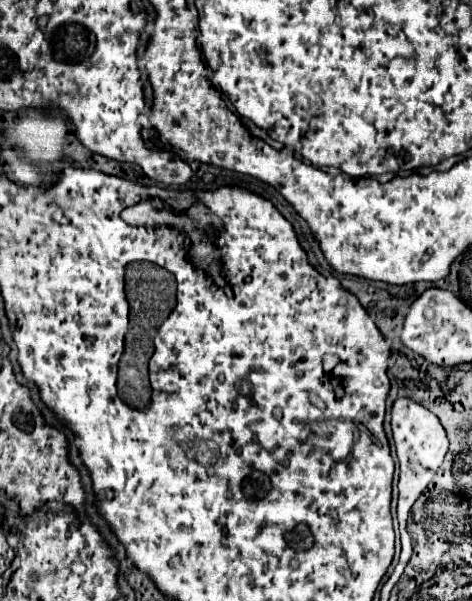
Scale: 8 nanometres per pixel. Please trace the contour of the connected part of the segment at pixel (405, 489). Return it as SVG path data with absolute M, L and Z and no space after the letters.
M397 399L391 409L391 427L393 427L393 437L395 437L395 447L397 447L397 459L399 459L399 503L397 503L397 519L399 519L399 531L401 531L401 557L399 563L393 571L391 577L399 579L403 575L403 569L407 561L411 559L411 537L407 533L407 517L417 501L417 497L427 489L431 479L435 477L437 469L443 465L443 459L449 449L449 439L447 433L441 425L441 421L425 409L421 403L413 399Z

